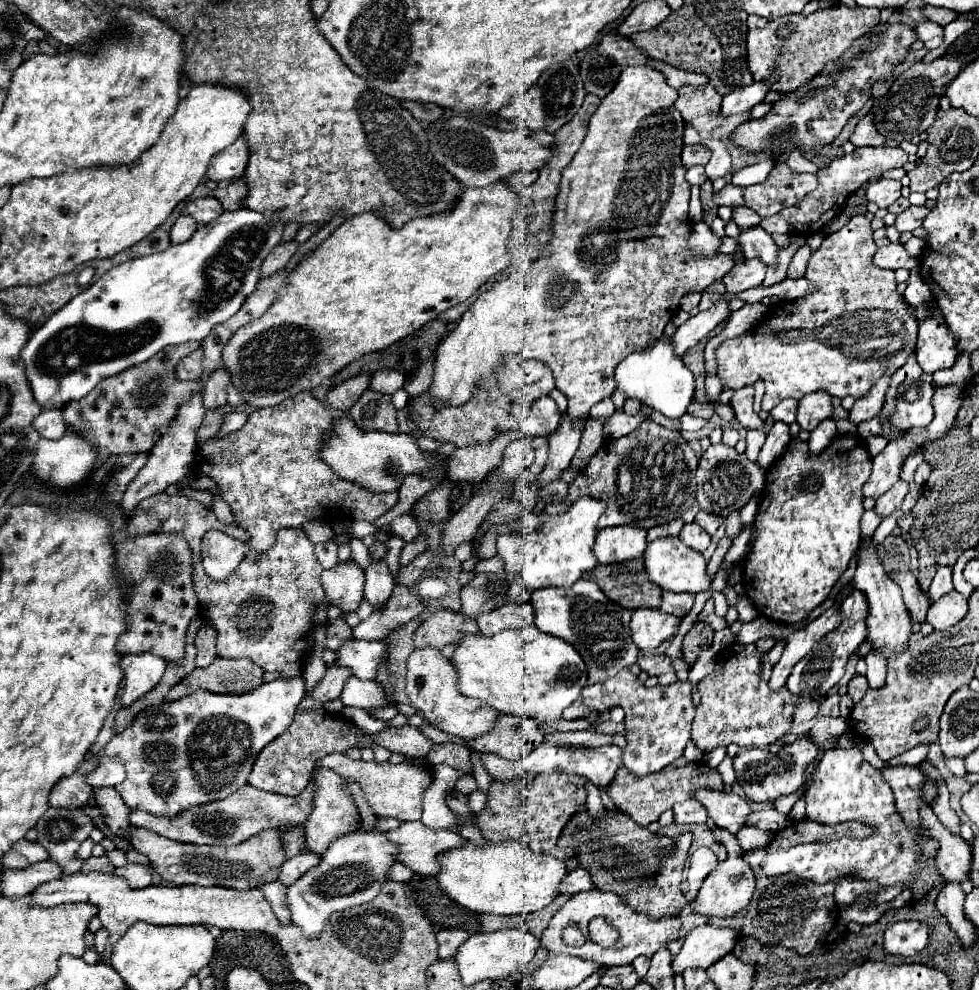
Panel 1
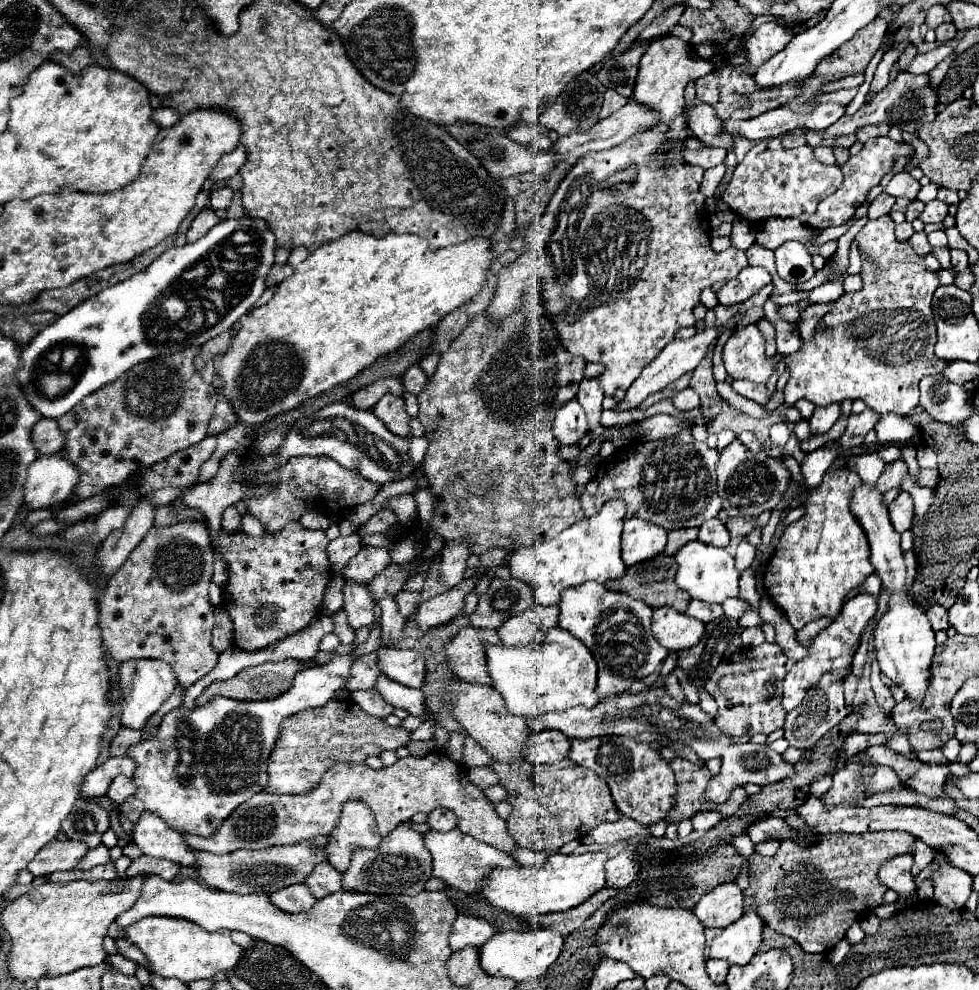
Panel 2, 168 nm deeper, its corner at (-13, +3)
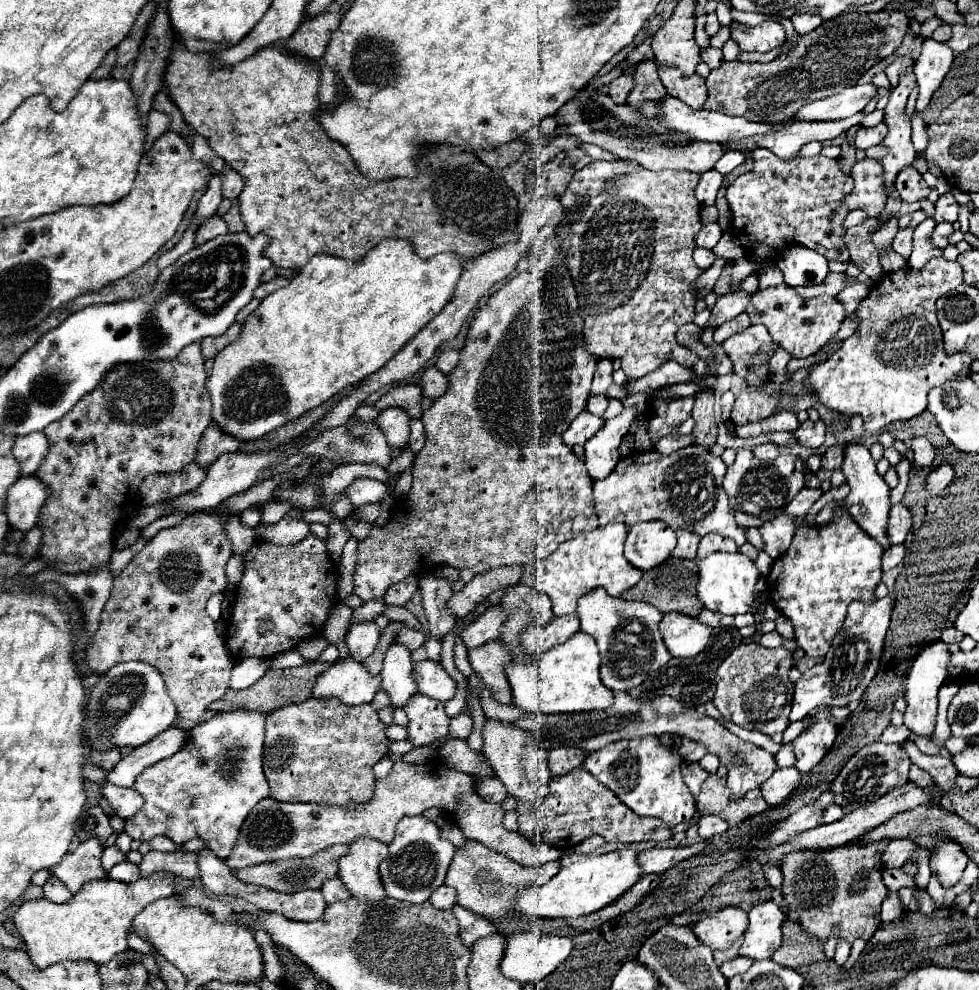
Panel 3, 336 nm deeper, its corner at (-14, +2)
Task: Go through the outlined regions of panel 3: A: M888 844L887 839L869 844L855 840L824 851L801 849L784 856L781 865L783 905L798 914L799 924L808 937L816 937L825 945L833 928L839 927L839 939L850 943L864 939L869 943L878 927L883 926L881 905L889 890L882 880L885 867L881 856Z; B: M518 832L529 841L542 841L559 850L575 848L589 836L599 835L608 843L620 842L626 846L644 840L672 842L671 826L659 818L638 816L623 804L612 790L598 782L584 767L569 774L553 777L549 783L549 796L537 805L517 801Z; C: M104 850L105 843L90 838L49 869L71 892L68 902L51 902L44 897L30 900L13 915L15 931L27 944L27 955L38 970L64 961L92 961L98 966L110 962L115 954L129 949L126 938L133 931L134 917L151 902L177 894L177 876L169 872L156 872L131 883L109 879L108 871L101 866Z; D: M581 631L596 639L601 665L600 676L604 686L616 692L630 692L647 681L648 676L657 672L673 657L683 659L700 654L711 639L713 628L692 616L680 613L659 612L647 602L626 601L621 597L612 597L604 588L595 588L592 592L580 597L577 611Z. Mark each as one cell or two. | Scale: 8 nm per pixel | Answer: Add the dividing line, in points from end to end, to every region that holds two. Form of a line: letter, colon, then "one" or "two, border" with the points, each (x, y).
A: one
B: one
C: two, border (108, 879), (91, 879), (72, 895)
D: two, border (664, 614), (659, 621), (658, 630), (665, 648), (672, 657)

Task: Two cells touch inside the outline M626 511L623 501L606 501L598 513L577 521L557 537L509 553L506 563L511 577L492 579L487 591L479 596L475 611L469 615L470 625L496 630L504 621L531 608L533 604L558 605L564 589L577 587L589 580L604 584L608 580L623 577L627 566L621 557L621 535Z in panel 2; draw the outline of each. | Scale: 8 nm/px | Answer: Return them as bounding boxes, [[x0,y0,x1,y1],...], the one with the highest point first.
[[506,501,627,606],[469,576,536,630]]

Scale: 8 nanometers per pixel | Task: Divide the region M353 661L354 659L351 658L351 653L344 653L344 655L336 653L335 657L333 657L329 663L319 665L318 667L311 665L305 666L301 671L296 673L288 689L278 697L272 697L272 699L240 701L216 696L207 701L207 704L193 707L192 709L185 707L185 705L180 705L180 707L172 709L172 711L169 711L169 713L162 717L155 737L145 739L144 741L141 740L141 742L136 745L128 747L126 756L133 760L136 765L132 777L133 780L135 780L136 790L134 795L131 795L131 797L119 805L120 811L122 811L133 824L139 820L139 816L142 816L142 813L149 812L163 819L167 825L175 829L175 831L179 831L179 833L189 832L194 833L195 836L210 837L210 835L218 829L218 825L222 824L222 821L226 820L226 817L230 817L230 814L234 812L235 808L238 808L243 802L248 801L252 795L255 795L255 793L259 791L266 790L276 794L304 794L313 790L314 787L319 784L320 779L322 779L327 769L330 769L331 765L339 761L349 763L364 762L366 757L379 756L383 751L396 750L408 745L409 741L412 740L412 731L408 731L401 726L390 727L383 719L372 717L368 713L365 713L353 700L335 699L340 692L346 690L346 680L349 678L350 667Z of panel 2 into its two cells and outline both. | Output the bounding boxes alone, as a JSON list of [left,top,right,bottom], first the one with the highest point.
[[119,653,353,837],[265,700,411,794]]

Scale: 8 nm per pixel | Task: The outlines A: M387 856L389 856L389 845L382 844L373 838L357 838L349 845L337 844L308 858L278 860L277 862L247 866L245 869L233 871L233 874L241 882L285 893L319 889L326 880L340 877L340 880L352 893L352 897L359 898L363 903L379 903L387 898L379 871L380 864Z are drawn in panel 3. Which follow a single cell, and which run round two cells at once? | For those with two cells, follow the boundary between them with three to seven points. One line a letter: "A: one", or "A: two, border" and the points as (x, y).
A: two, border (349, 845), (347, 853), (338, 861), (337, 876)

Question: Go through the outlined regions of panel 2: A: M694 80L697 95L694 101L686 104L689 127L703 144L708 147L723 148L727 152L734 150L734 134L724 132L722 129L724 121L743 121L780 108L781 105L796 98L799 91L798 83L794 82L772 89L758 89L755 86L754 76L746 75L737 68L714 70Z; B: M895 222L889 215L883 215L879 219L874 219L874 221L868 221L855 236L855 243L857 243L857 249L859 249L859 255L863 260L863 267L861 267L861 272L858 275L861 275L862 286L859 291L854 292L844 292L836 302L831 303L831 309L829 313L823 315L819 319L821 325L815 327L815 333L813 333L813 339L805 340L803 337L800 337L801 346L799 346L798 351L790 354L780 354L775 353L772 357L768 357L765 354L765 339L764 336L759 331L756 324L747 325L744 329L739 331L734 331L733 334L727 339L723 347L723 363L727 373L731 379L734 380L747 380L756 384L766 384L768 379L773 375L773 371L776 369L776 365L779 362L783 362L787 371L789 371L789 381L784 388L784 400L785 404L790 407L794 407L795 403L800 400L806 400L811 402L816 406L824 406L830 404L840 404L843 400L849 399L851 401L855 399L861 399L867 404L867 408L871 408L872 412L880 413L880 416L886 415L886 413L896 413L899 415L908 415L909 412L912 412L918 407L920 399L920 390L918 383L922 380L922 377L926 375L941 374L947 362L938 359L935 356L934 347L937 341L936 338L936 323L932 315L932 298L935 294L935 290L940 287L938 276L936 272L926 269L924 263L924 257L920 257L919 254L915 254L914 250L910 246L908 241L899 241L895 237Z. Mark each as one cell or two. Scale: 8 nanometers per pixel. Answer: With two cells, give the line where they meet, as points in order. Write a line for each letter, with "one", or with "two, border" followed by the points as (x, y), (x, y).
A: two, border (695, 98), (706, 102), (723, 121)
B: one

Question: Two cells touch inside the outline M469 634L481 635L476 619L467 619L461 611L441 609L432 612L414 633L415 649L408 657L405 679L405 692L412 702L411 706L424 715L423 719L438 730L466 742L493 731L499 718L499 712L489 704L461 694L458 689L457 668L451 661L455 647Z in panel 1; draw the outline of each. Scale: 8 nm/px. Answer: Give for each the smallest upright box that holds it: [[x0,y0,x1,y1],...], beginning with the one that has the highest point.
[[414,609,481,661],[405,648,499,742]]

